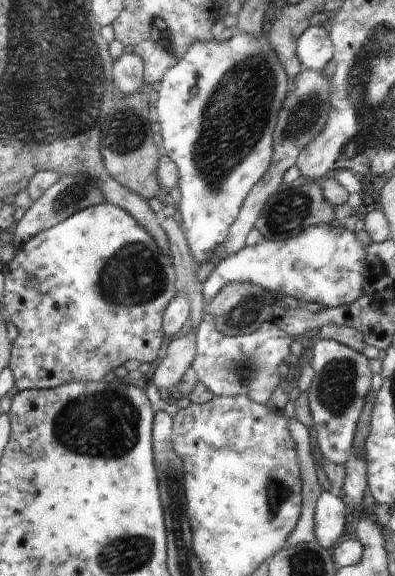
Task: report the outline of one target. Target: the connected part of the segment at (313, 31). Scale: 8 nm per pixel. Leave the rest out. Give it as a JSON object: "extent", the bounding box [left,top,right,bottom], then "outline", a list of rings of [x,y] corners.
{"extent":[296,25,334,71],"outline":[[[309,25],[299,35],[296,51],[303,68],[322,71],[333,58],[334,46],[324,27]]]}

